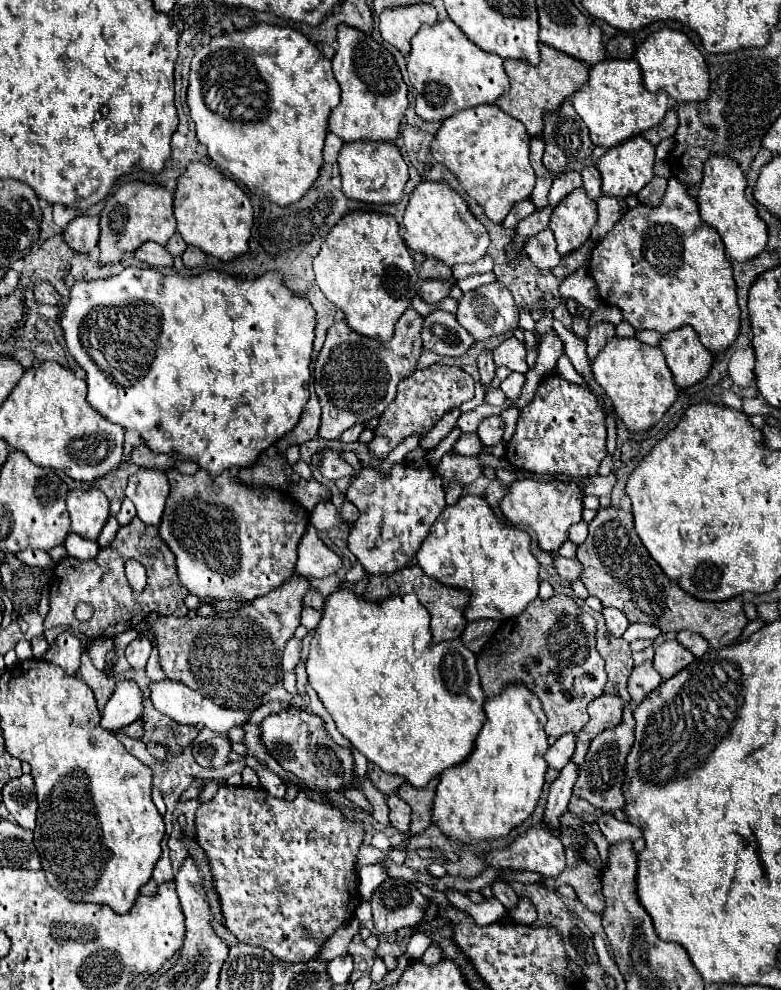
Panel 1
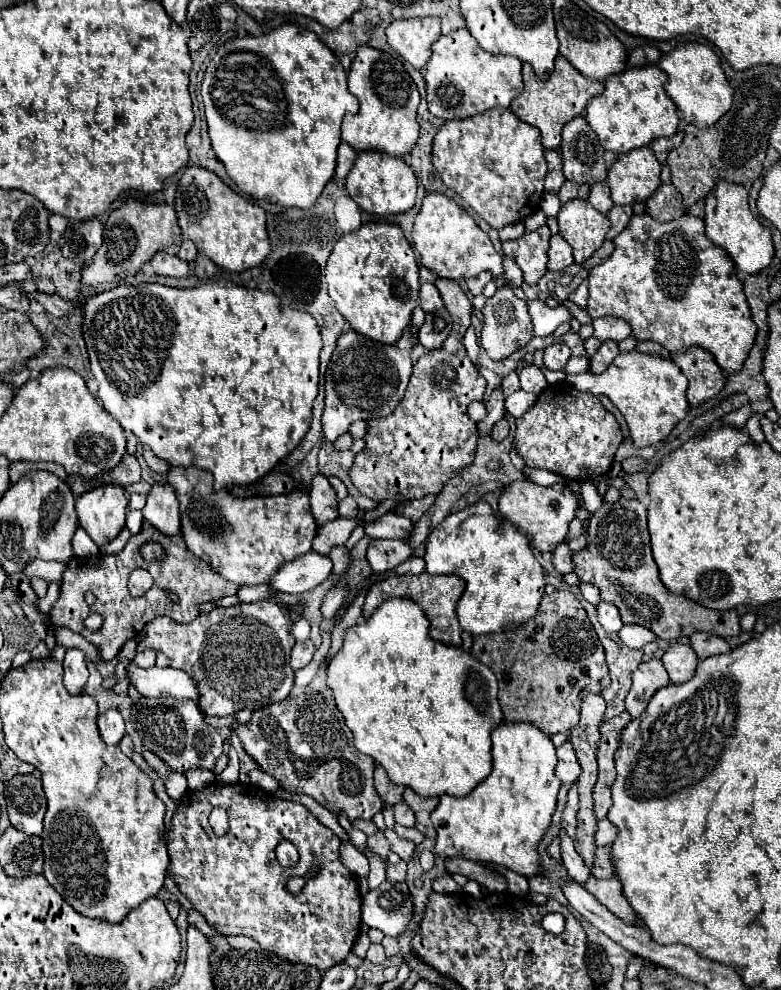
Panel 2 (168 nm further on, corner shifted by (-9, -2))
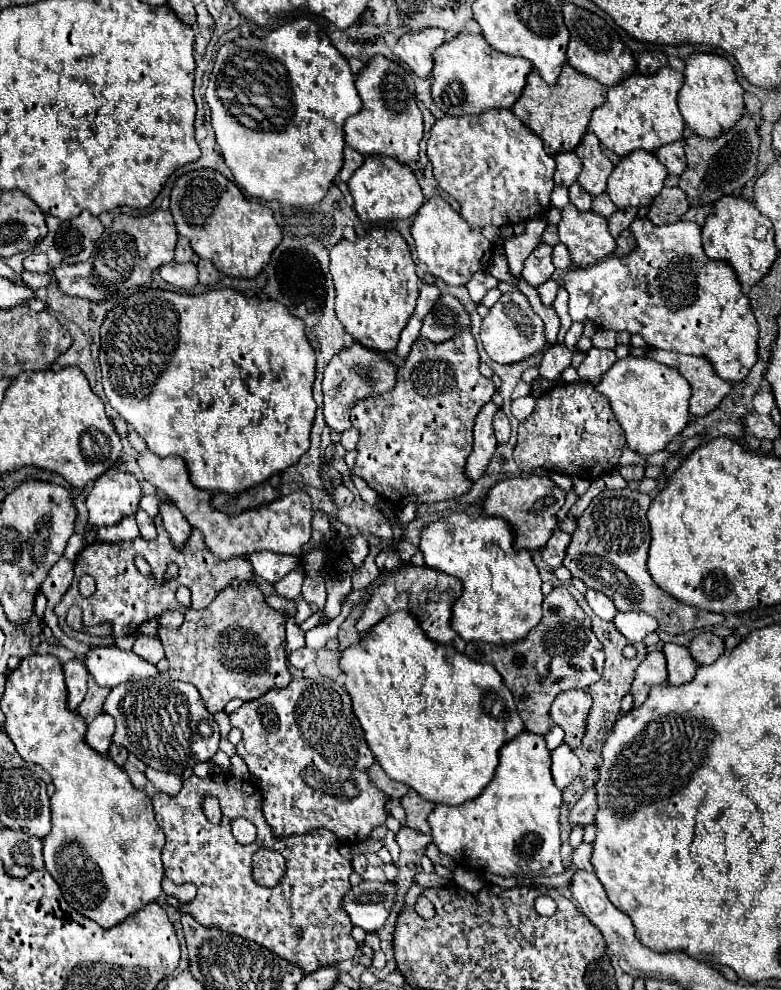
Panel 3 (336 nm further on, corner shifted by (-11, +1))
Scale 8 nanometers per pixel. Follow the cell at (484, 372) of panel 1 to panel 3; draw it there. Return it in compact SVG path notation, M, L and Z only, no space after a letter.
M494 401L486 403L474 423L474 451L468 457L466 463L466 477L474 483L484 475L484 469L496 449L496 437L494 437L494 429L492 429L492 421L494 415L498 411L498 405Z

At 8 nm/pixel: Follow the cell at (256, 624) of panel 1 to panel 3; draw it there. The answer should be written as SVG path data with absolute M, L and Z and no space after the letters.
M240 585L238 589L226 587L206 609L198 609L198 611L188 609L186 619L178 629L160 627L160 641L164 645L166 659L170 663L168 675L172 679L192 683L198 689L210 713L222 711L230 699L254 701L264 693L268 693L270 689L286 687L292 681L288 661L286 661L284 625L286 625L284 613L272 609L258 587L250 587L250 585Z

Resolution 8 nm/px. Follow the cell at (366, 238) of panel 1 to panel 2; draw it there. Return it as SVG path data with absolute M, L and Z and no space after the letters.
M368 222L360 230L340 236L328 258L326 282L328 282L328 292L330 292L338 312L344 316L344 320L350 324L350 328L354 332L358 332L370 340L382 342L382 344L398 342L398 338L410 324L412 310L418 306L420 280L418 280L416 256L414 256L412 246L404 238L404 232L396 224Z

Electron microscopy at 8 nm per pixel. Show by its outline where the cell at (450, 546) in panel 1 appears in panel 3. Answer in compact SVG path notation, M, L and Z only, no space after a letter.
M452 513L440 521L434 521L434 523L428 523L420 529L420 551L424 553L424 561L430 569L438 569L438 571L444 571L448 575L454 575L462 581L462 595L458 598L458 601L452 605L452 629L464 639L464 641L486 641L486 643L512 643L512 641L518 641L518 639L524 639L542 619L542 602L544 595L540 591L540 585L542 585L542 579L538 575L538 569L532 561L532 555L526 551L526 549L516 549L514 547L514 541L516 541L516 533L512 529L512 525L502 519L502 517L490 517L490 515L484 515L480 513L478 517L476 515L468 515L468 513Z

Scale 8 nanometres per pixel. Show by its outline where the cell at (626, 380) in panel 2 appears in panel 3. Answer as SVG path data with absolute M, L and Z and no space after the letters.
M624 357L618 359L608 373L600 379L596 389L610 399L612 411L624 429L626 443L640 455L662 451L690 421L688 397L690 389L676 369L668 369L650 357Z

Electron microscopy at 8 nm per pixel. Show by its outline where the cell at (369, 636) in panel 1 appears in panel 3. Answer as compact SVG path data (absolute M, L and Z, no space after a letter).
M406 611L390 613L364 633L356 645L342 649L338 665L346 675L352 709L376 761L390 779L412 787L426 801L462 805L480 795L498 767L498 749L524 731L512 693L508 691L506 697L500 673L490 663L472 661L458 653L454 645L436 645L420 629L416 617Z

